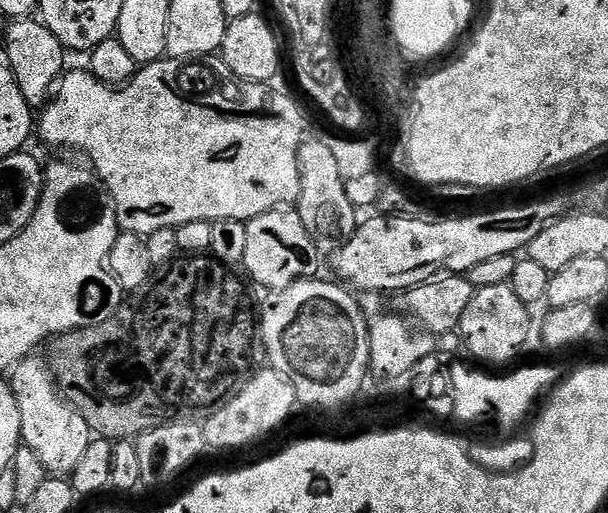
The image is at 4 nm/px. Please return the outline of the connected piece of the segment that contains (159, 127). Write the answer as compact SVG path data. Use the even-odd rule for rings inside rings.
M165 58L162 60L155 60L152 64L143 65L137 71L136 75L128 81L127 84L120 87L113 87L111 84L103 84L97 76L93 76L91 72L87 70L81 70L81 72L71 72L71 70L65 71L61 75L49 101L44 105L42 111L38 116L38 136L45 140L52 148L81 148L86 155L89 156L92 161L90 161L91 167L94 169L97 176L100 177L101 184L104 185L108 190L109 196L112 197L114 206L116 207L116 222L120 232L133 232L139 236L147 238L150 234L154 234L154 230L162 230L163 228L181 228L186 222L211 222L214 220L242 220L249 221L253 220L255 216L261 216L267 212L271 212L274 208L279 208L281 206L292 206L295 205L296 201L300 199L300 171L298 170L298 154L296 151L300 148L301 144L304 143L306 139L306 133L304 133L304 112L287 96L284 92L275 92L272 86L267 83L256 84L253 80L246 80L243 83L239 78L233 74L230 70L230 66L226 66L226 62L222 58L212 58L207 61L208 64L203 68L203 63L196 62L189 66L183 60L177 60L175 58Z

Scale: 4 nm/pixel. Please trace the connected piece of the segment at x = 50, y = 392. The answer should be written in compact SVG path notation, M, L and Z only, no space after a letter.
M31 354L18 362L10 373L14 402L18 402L20 438L23 447L34 450L38 460L52 474L70 474L82 462L86 446L94 439L94 433L82 414L61 395L56 376L47 359L39 360Z

